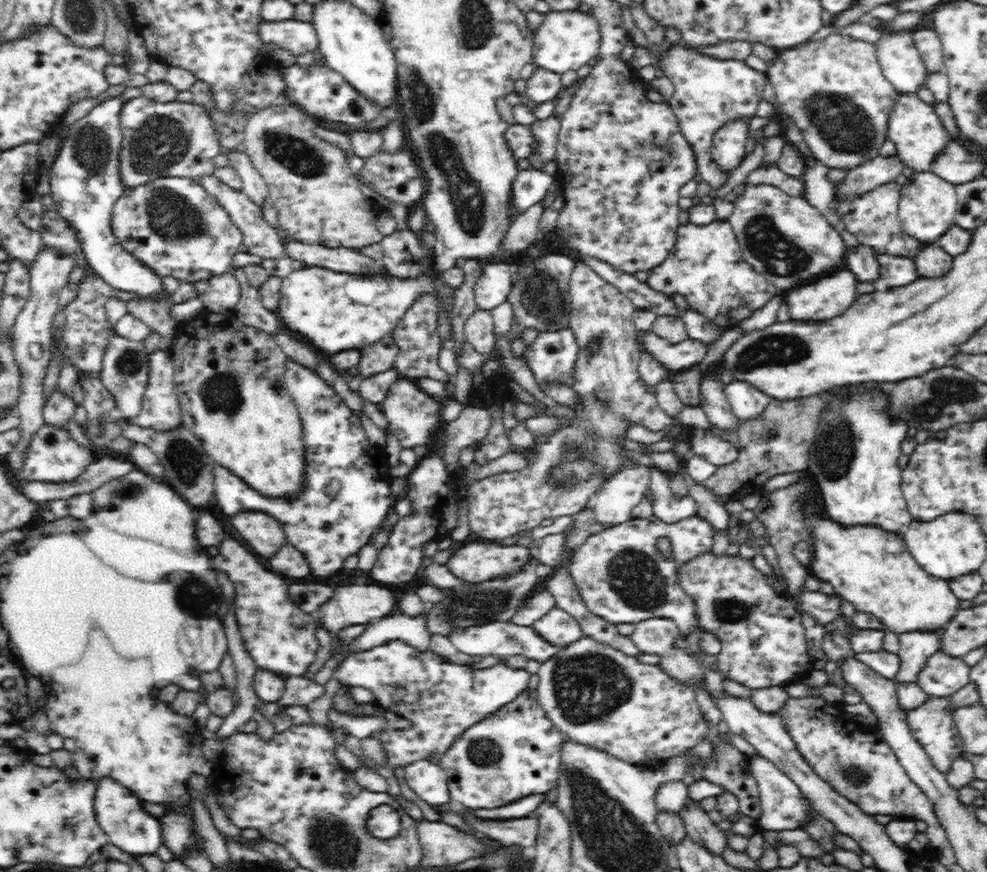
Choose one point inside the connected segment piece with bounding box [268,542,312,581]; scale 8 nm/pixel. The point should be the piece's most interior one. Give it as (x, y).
(288, 562)

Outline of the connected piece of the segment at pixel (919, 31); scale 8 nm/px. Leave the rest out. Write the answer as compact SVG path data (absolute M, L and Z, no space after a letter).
M920 27L912 31L916 47L921 52L926 67L931 73L942 72L946 70L945 56L940 37L932 28Z

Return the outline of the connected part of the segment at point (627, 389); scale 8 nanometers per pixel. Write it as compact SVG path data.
M574 259L569 282L569 327L581 345L581 358L572 388L584 397L584 402L571 407L572 418L560 417L564 430L558 430L550 438L534 437L534 443L527 449L510 448L526 459L523 469L494 474L468 487L466 502L471 538L502 540L532 530L544 519L578 512L607 475L622 463L636 463L620 455L624 448L618 443L626 438L630 419L650 432L660 432L676 422L675 417L660 408L656 395L640 380L638 366L642 351L636 339L639 332L632 321L635 305L626 293L604 280L589 264Z

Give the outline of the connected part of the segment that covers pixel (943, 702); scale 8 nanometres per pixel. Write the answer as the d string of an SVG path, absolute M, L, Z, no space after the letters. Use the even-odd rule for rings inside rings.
M932 697L924 706L906 712L912 734L924 747L935 768L944 773L950 769L952 761L965 752L955 721L946 712L948 707L954 707L949 697Z

